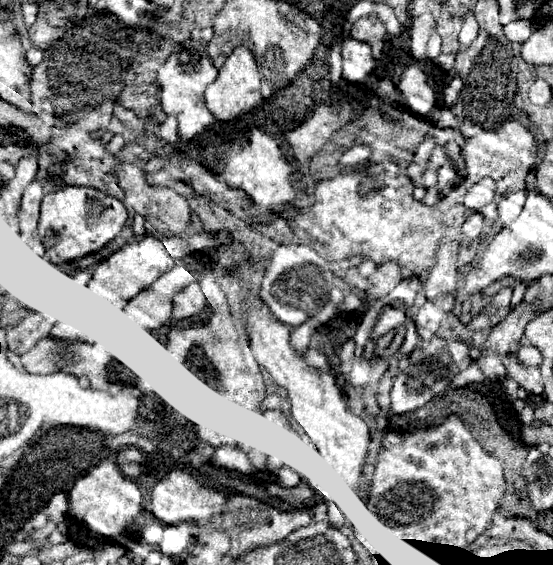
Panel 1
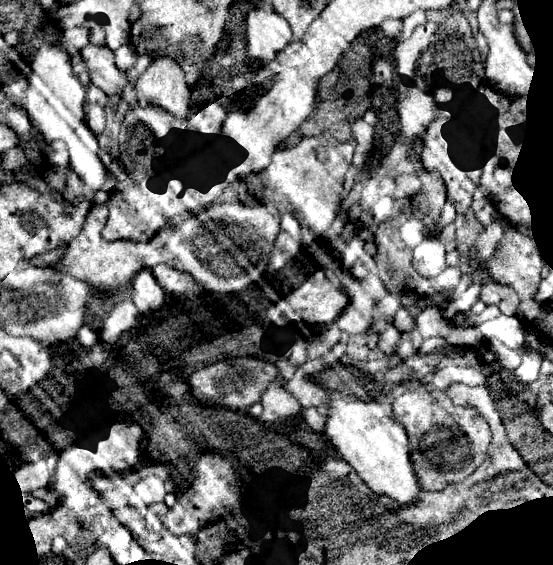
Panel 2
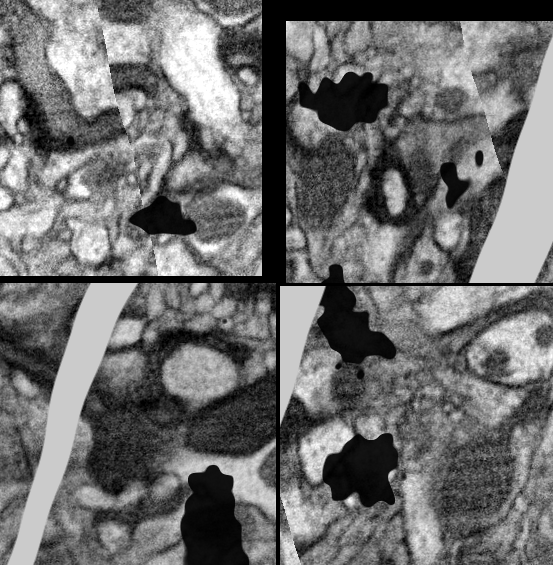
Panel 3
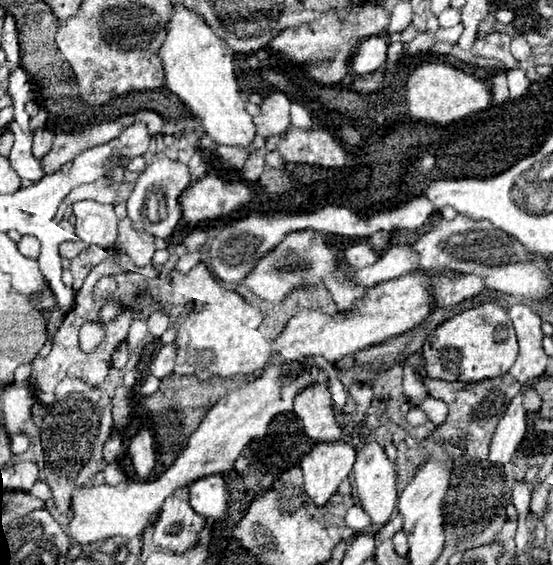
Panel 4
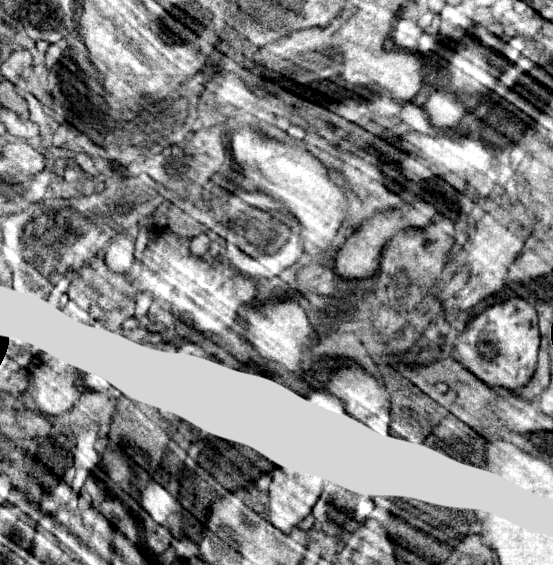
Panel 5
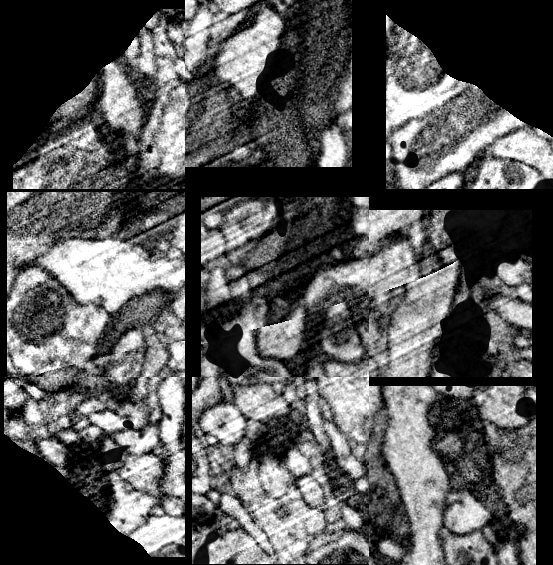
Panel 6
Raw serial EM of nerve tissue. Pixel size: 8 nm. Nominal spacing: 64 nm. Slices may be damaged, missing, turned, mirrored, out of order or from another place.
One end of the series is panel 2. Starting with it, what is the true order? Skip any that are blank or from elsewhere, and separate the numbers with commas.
2, 6, 4, 3, 1, 5

